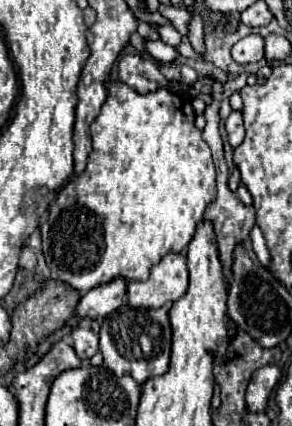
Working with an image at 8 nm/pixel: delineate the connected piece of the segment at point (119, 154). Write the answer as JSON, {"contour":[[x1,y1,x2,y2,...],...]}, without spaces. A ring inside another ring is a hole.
{"contour":[[120,81,108,83,108,99,90,125,90,137,94,149,86,169,62,187,48,209,48,219,40,225,42,253,52,277,82,293,118,277,124,277,126,283,146,281,150,267,164,255,182,253,192,241,206,205,214,199,216,179,210,147,194,125,192,105,166,89,140,95]]}

